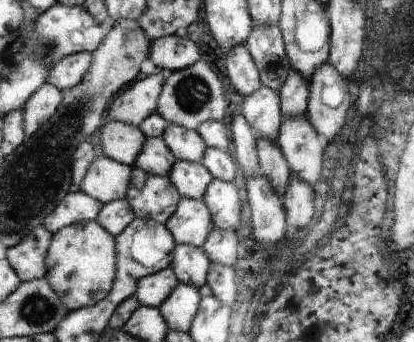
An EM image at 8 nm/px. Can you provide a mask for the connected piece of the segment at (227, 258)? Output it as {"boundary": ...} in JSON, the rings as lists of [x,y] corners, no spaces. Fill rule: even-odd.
{"boundary":[[[214,229],[203,246],[203,250],[211,262],[220,265],[236,265],[240,246],[242,246],[241,239],[236,231]]]}

